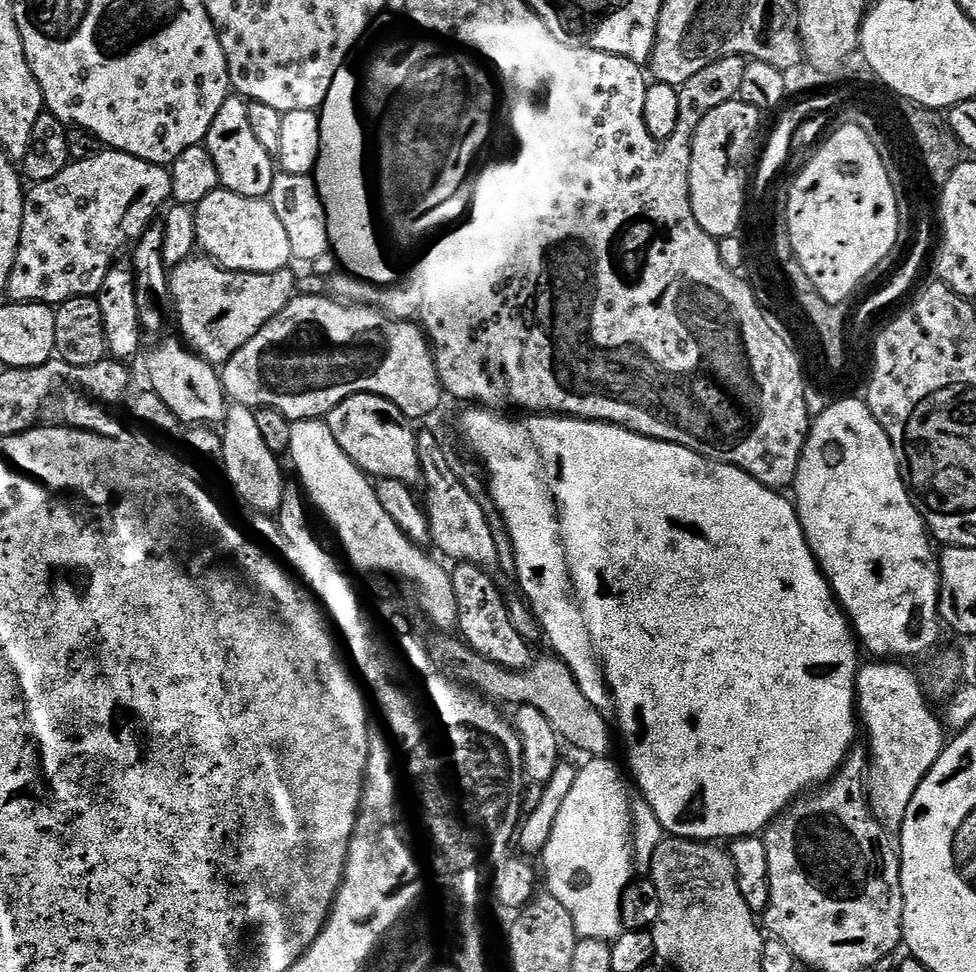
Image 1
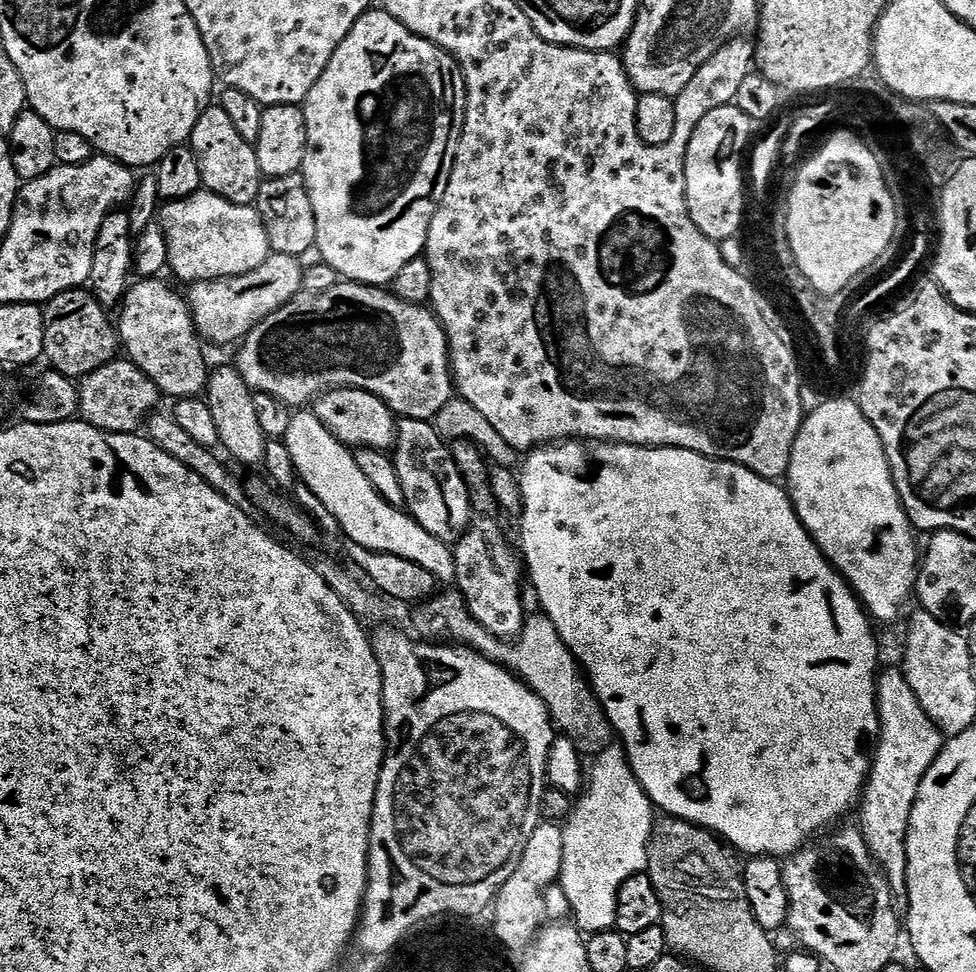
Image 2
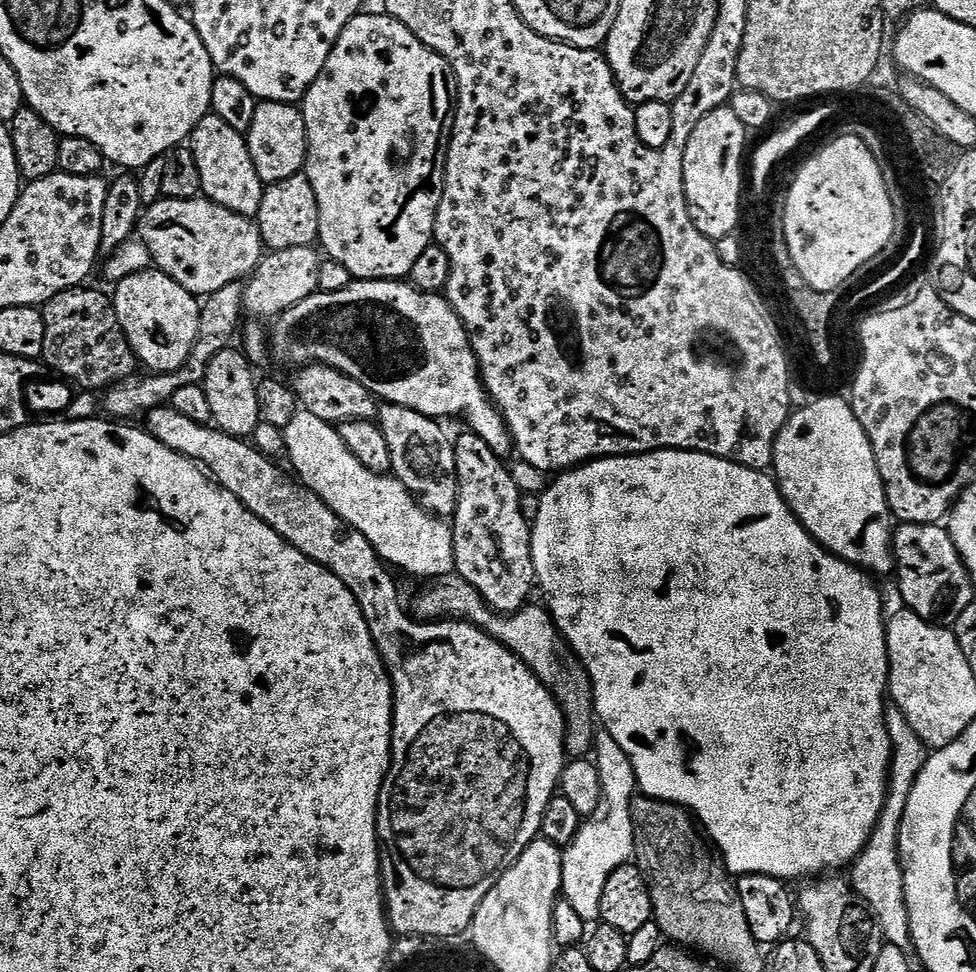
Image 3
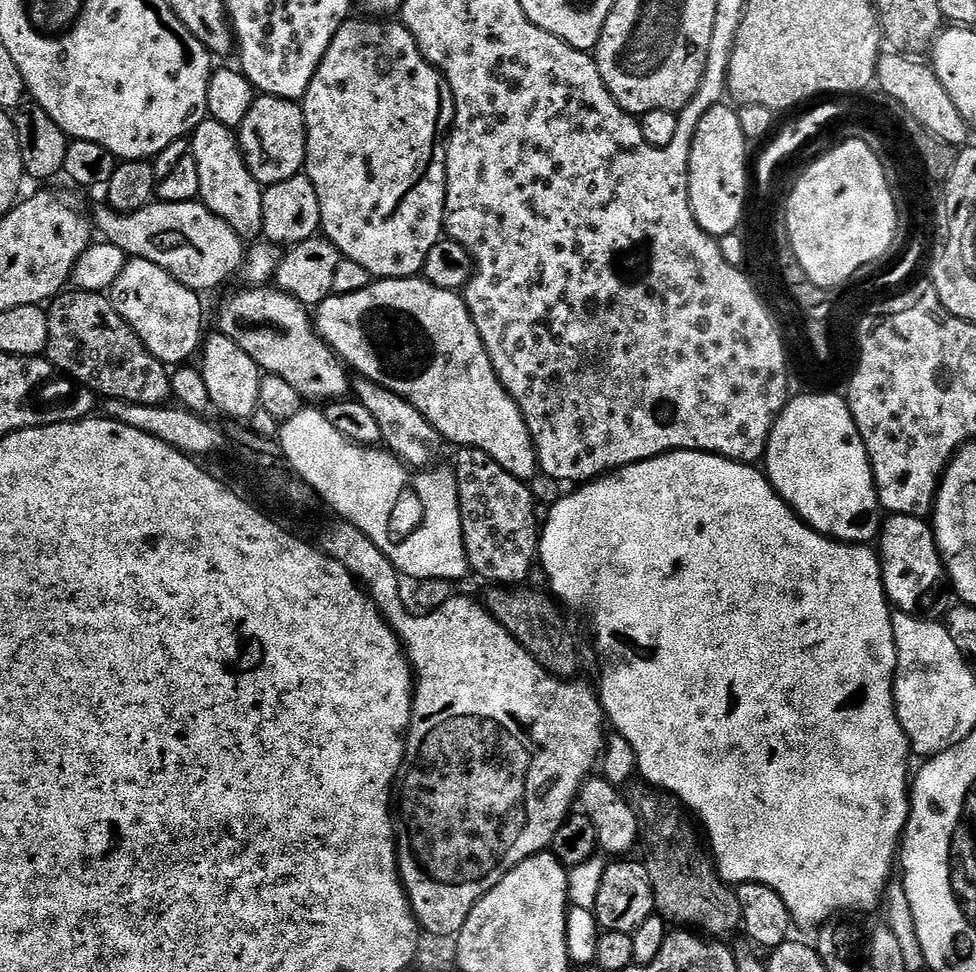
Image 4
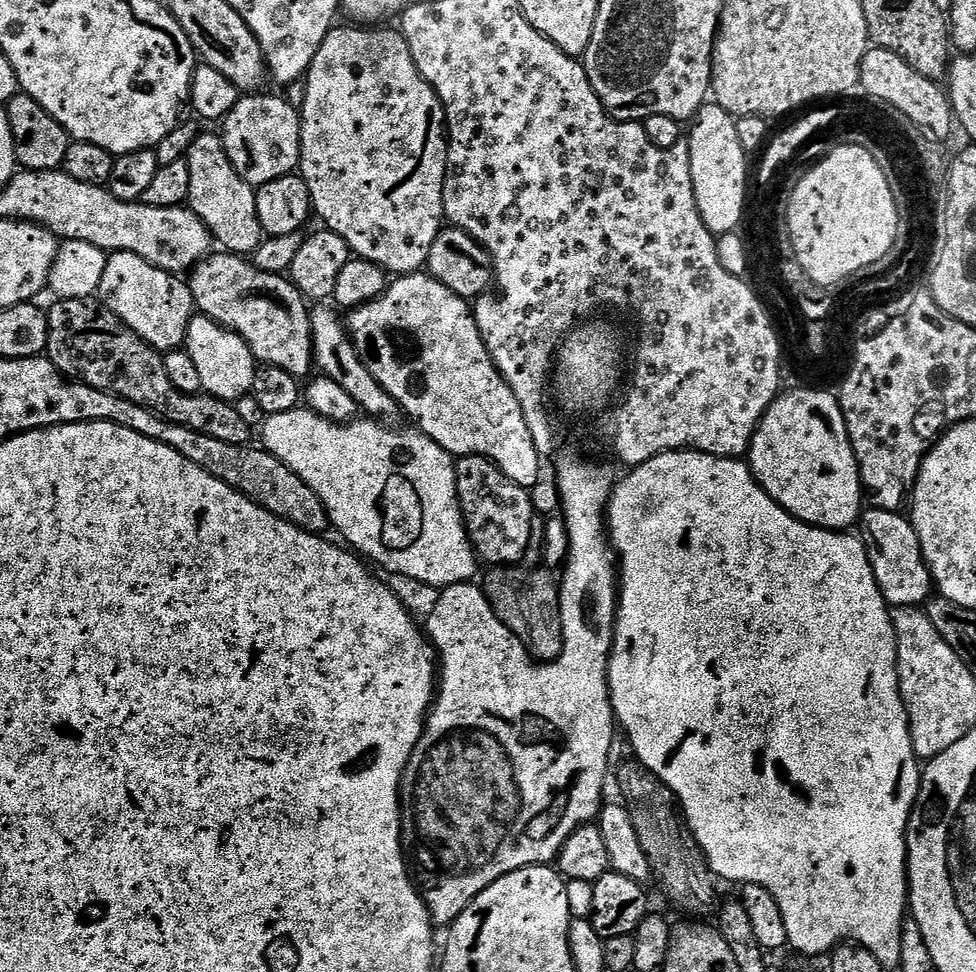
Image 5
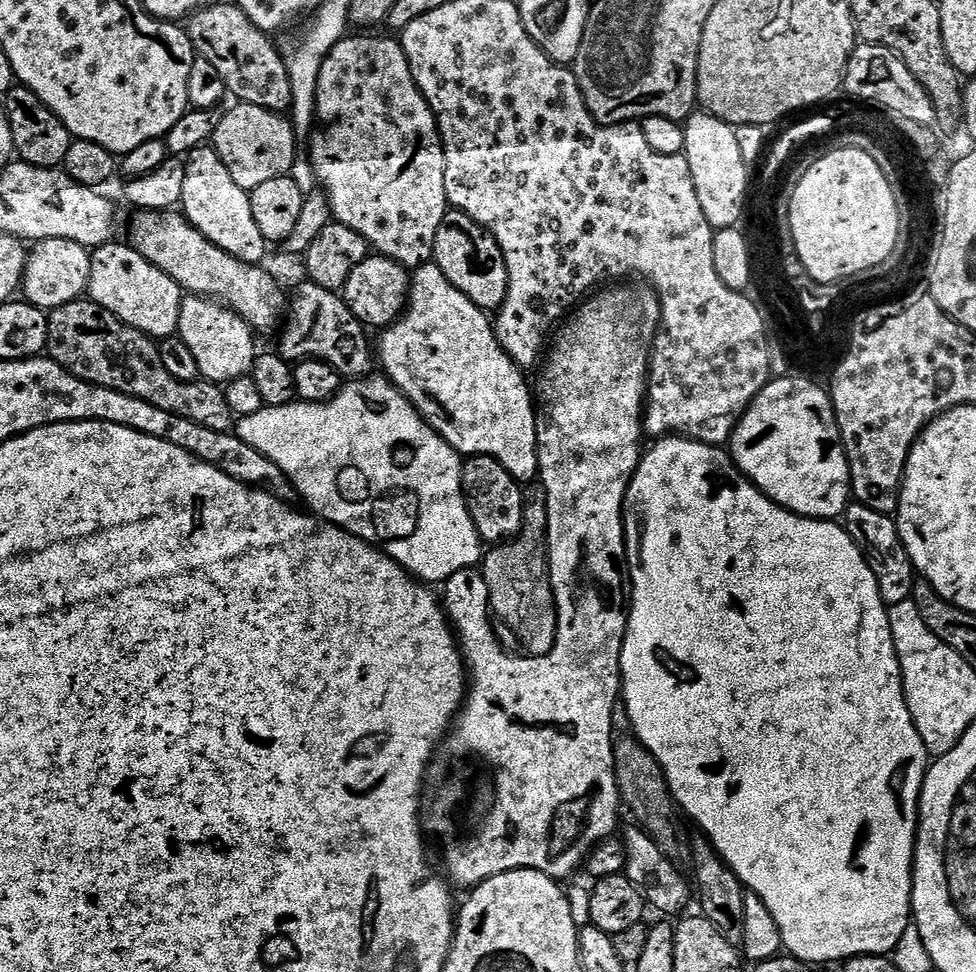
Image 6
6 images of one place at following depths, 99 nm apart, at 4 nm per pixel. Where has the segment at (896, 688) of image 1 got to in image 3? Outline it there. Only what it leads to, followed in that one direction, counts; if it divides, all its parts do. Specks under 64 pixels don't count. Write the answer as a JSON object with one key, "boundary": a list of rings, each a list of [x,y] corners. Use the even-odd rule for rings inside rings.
{"boundary":[[[889,707],[884,717],[892,742],[892,769],[888,771],[888,797],[880,821],[868,839],[868,845],[861,850],[859,859],[854,862],[854,868],[860,871],[860,877],[854,880],[854,887],[872,909],[885,941],[898,946],[898,950],[908,952],[912,948],[912,931],[910,914],[906,906],[904,869],[900,863],[900,827],[902,818],[906,814],[906,802],[910,802],[910,790],[914,790],[914,782],[924,769],[925,762],[928,761],[930,749],[914,732],[900,708]]]}

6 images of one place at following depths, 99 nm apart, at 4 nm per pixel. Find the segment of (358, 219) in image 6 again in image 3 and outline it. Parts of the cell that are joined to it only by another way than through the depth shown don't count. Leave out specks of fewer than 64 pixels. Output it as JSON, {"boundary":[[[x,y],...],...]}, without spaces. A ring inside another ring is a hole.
{"boundary":[[[361,14],[350,21],[346,26],[346,30],[342,30],[342,34],[338,38],[334,50],[330,50],[330,58],[326,62],[322,74],[312,83],[310,90],[303,98],[302,111],[304,121],[306,122],[306,134],[308,135],[308,156],[304,159],[303,175],[307,176],[310,186],[314,186],[314,198],[318,198],[318,222],[320,223],[320,238],[318,244],[322,249],[323,255],[329,260],[341,263],[356,280],[404,280],[405,278],[411,277],[412,271],[414,270],[414,262],[418,262],[418,258],[422,258],[422,250],[426,250],[428,245],[433,243],[436,234],[436,215],[438,214],[440,199],[444,193],[444,165],[448,159],[448,142],[452,139],[452,118],[456,106],[456,75],[452,73],[452,68],[448,65],[446,58],[442,58],[437,52],[425,46],[402,22],[398,22],[395,18],[387,14],[379,15],[380,16],[367,16],[367,14]]]}

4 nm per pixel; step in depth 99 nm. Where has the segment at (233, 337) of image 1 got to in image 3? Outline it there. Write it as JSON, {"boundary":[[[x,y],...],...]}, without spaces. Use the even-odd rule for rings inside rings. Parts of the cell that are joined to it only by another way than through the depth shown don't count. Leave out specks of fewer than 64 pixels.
{"boundary":[[[294,246],[294,250],[278,250],[277,252],[269,251],[267,255],[261,259],[259,266],[251,276],[247,277],[244,284],[244,305],[243,311],[252,318],[264,318],[260,316],[279,317],[281,312],[290,310],[294,306],[298,306],[298,302],[302,302],[306,298],[310,298],[319,288],[319,268],[322,256],[315,247],[307,248],[306,246]]]}

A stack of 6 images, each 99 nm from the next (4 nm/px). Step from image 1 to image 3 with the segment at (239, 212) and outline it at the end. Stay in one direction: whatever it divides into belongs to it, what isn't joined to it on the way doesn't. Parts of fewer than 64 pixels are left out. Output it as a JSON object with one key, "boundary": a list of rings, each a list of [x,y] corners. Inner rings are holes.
{"boundary":[[[161,198],[155,204],[147,205],[138,225],[138,239],[146,246],[146,250],[150,250],[153,265],[170,278],[174,278],[178,286],[182,286],[197,298],[210,297],[224,286],[251,276],[266,252],[260,230],[249,217],[234,214],[207,198],[194,200]]]}

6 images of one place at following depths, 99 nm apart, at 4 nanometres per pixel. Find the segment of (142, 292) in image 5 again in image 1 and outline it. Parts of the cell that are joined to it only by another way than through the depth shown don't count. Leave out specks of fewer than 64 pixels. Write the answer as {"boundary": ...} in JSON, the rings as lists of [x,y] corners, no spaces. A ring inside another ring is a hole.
{"boundary":[[[179,339],[164,340],[153,346],[148,356],[148,380],[151,390],[185,425],[223,425],[230,404],[221,373]]]}

